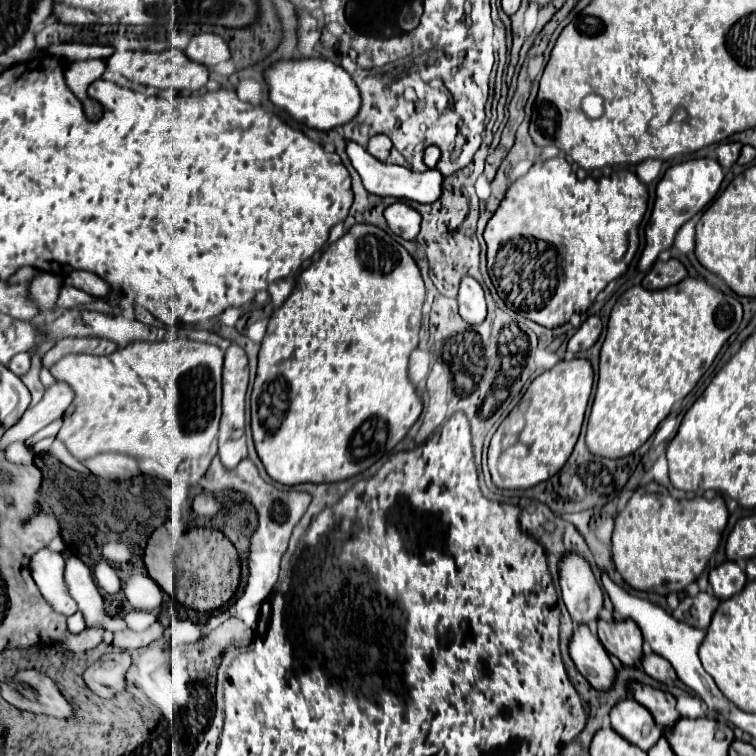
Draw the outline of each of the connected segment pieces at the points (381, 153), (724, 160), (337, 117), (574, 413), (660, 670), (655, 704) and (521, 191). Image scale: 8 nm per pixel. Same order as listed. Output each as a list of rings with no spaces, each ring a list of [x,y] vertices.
[[[378,134],[378,136],[372,136],[372,140],[368,142],[368,148],[366,148],[366,150],[368,150],[376,160],[386,162],[386,158],[388,158],[388,154],[390,154],[390,150],[392,150],[392,142],[390,142],[388,136]]]
[[[730,142],[730,144],[718,146],[718,148],[716,148],[718,162],[720,162],[724,168],[730,168],[730,166],[738,160],[740,150],[742,150],[742,144],[740,144],[740,142]]]
[[[280,60],[266,72],[266,80],[270,88],[270,100],[278,108],[284,108],[298,122],[304,122],[316,130],[334,130],[352,122],[362,106],[360,88],[352,76],[330,60]]]
[[[586,358],[562,360],[540,374],[524,392],[516,408],[504,418],[488,448],[488,468],[498,488],[524,490],[554,476],[570,458],[580,436],[594,372]]]
[[[644,652],[644,656],[642,656],[642,668],[644,668],[644,672],[648,676],[652,676],[652,678],[656,678],[660,682],[664,682],[666,678],[676,680],[676,672],[668,664],[668,660],[664,660],[662,656],[658,656],[654,652]]]
[[[636,680],[628,682],[628,692],[636,702],[640,702],[642,706],[646,706],[650,710],[650,714],[654,716],[658,726],[676,724],[676,720],[680,718],[680,714],[676,710],[676,698],[670,692],[646,686]]]
[[[568,160],[536,162],[526,176],[508,188],[484,230],[488,272],[500,298],[514,312],[546,328],[558,328],[566,324],[572,314],[586,312],[598,292],[626,270],[624,254],[628,250],[628,234],[640,226],[646,214],[646,202],[646,184],[642,184],[632,170],[578,172]]]

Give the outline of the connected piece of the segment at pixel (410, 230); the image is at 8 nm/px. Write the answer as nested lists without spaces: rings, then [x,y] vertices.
[[[396,202],[396,204],[386,208],[384,216],[386,216],[388,228],[396,236],[400,236],[404,240],[416,240],[422,218],[420,218],[420,214],[414,208],[410,208],[410,206],[402,204],[402,202]]]

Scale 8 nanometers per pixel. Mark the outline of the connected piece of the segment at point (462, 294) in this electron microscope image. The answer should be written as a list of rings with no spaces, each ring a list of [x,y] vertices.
[[[466,276],[460,282],[460,292],[458,292],[458,306],[460,306],[460,316],[468,324],[480,324],[486,318],[486,300],[484,300],[484,290],[474,280],[472,276]]]

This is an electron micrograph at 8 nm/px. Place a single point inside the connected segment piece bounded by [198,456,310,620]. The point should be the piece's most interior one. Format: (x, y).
(278, 511)

